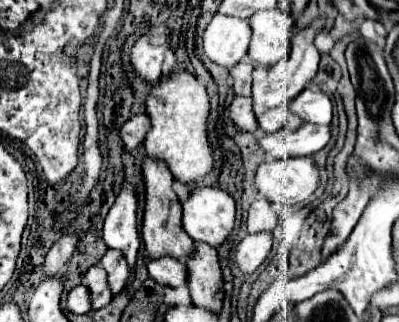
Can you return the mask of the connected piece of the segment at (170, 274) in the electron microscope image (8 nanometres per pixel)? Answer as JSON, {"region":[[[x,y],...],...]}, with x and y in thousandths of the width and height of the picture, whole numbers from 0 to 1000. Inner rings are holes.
{"region":[[[401,801],[381,807],[366,820],[376,857],[401,882],[401,888],[466,888],[466,820],[446,814],[436,801]]]}

